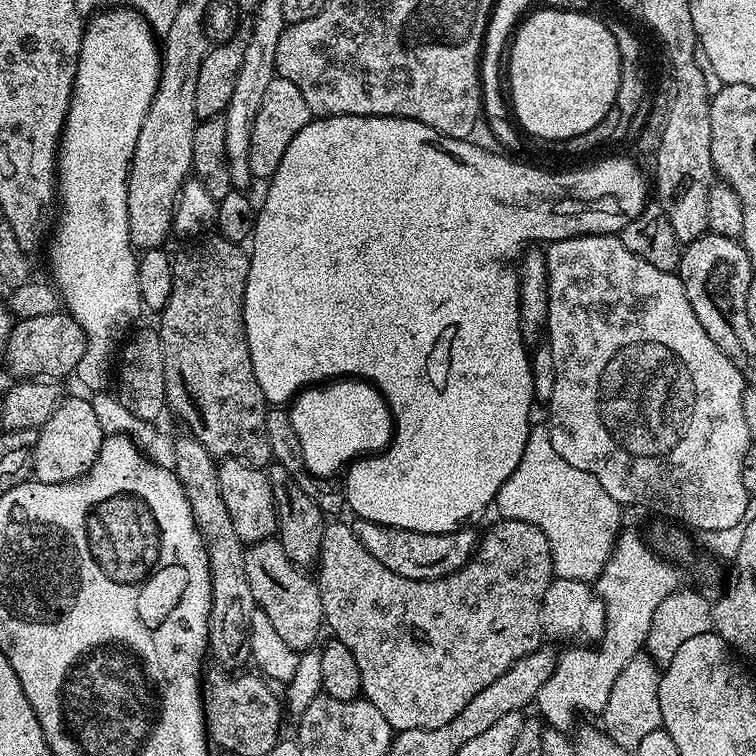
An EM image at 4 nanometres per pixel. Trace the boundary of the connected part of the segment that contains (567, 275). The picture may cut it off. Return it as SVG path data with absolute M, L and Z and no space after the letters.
M619 235L610 236L571 236L565 240L553 240L547 245L548 258L548 322L546 325L546 343L550 346L554 358L554 394L547 401L548 416L552 424L548 428L550 442L558 450L558 458L566 458L570 466L594 474L598 482L606 489L606 494L622 506L637 504L640 508L649 508L660 516L669 516L677 520L685 529L697 528L703 534L730 530L730 526L744 524L744 515L748 505L749 493L742 486L742 458L748 445L753 443L750 430L746 430L746 418L742 414L742 398L746 385L738 366L730 362L728 355L702 330L702 322L694 315L694 306L686 298L676 272L663 272L658 266L650 266L638 254L630 254L620 240Z

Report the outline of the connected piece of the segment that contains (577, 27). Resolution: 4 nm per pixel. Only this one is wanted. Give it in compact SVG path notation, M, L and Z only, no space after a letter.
M540 6L535 10L529 11L515 29L510 41L510 51L506 56L506 84L510 89L510 108L514 113L515 123L519 127L521 124L530 135L537 136L540 140L560 140L560 142L566 142L578 134L586 134L586 130L590 130L590 126L598 126L598 122L602 122L602 118L606 118L606 114L615 105L619 80L620 58L615 38L613 38L607 23L604 22L603 24L602 21L595 20L592 14L588 12L565 12L563 7L560 6L556 6L556 8L543 8L543 6Z

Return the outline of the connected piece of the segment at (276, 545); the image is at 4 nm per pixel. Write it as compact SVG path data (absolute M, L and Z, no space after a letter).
M269 538L244 549L246 558L246 582L250 582L250 594L254 594L257 609L270 618L275 632L297 654L304 653L317 643L320 628L325 627L320 585L307 576L301 565L290 562L282 550L279 539Z

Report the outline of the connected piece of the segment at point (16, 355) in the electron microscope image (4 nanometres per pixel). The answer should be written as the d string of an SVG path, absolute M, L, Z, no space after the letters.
M59 310L45 317L17 319L8 339L6 363L13 377L21 380L47 378L60 382L63 376L71 377L75 373L82 354L86 354L86 334L82 326L78 326L67 311Z

